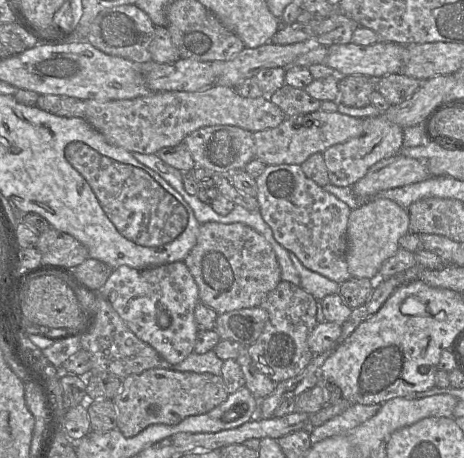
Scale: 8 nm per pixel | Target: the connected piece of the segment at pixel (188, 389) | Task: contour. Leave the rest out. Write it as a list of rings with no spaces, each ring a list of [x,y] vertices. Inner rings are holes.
[[[152,368],[124,378],[120,392],[112,401],[117,410],[117,429],[130,438],[150,425],[176,425],[189,416],[207,413],[228,395],[221,376]]]

